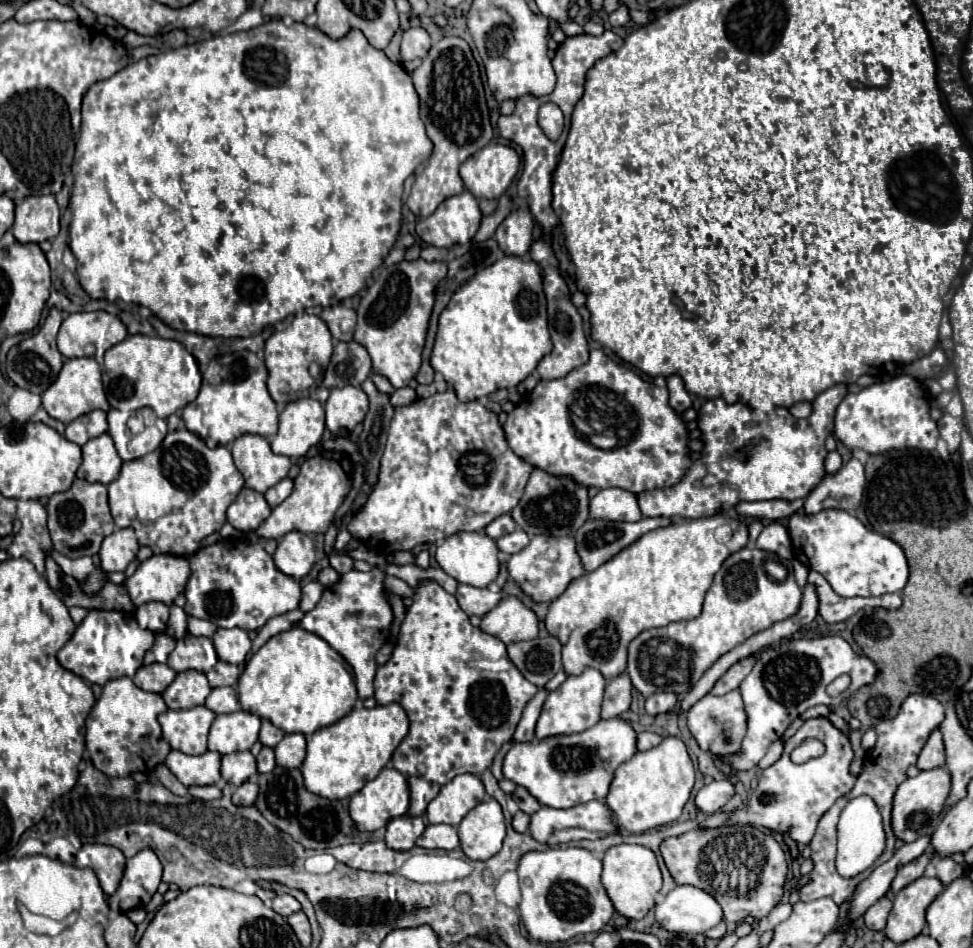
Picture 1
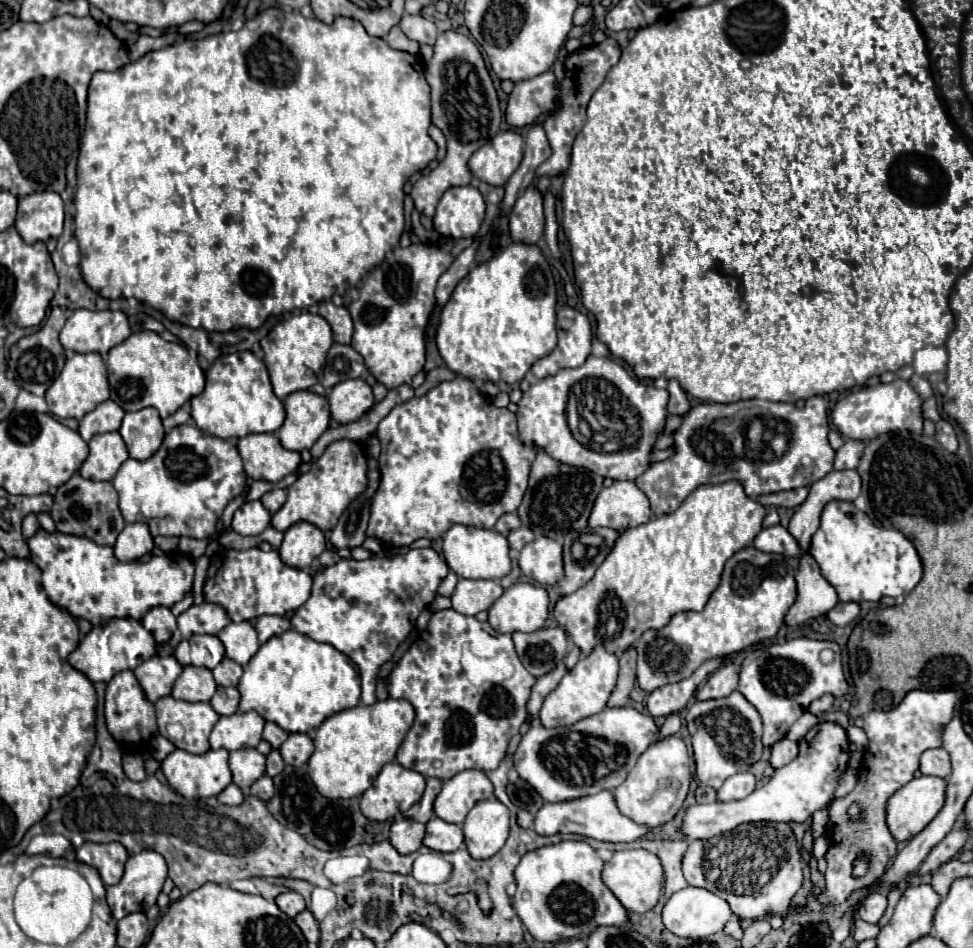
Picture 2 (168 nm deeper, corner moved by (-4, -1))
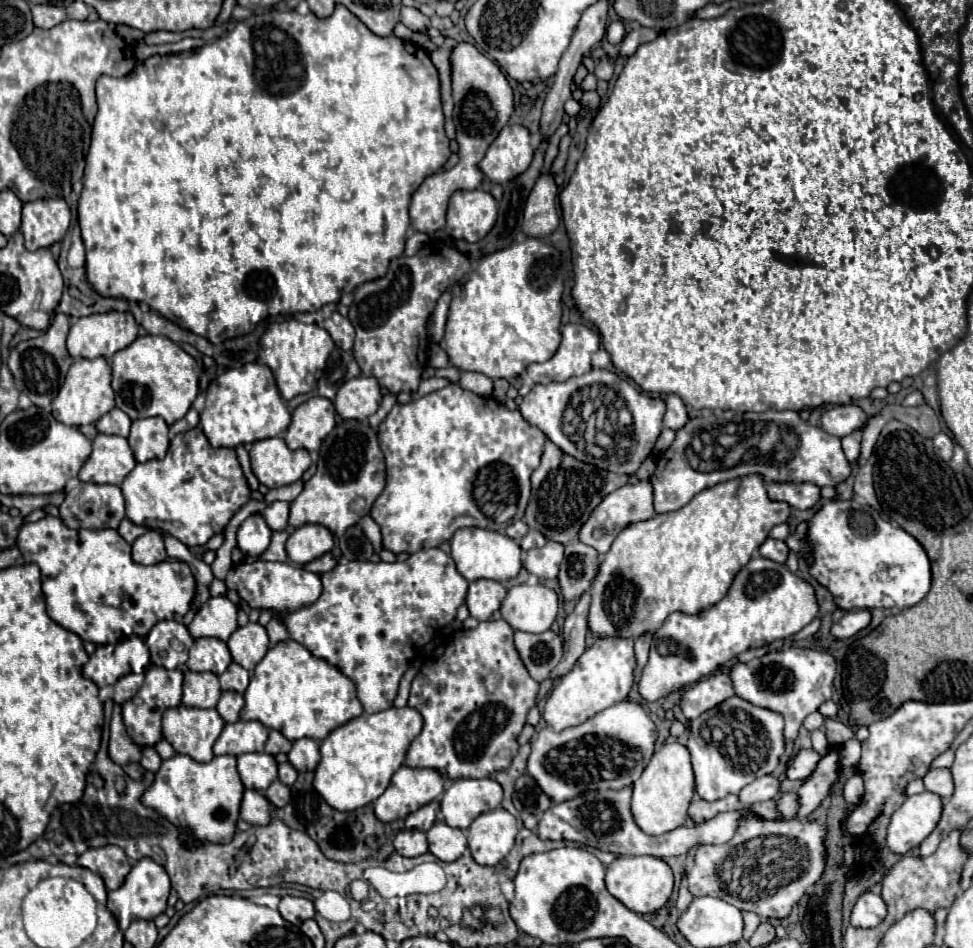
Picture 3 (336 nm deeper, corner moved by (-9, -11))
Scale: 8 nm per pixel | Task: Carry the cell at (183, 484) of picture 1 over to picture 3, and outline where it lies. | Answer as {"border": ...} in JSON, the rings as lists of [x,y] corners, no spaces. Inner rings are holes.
{"border":[[[197,426],[193,430],[187,430],[183,434],[177,434],[171,440],[171,446],[167,450],[167,456],[161,460],[149,460],[143,464],[137,464],[131,474],[121,484],[123,498],[125,498],[125,508],[127,508],[127,518],[135,524],[145,524],[145,526],[157,526],[175,536],[179,542],[185,546],[205,546],[215,534],[219,534],[233,514],[249,502],[249,484],[247,478],[241,470],[241,464],[235,456],[233,448],[213,448],[203,430]]]}

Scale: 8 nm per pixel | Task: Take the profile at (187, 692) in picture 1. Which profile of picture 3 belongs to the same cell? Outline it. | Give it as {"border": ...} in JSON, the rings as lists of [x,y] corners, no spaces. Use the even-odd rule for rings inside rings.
{"border":[[[185,670],[183,680],[183,704],[195,708],[215,708],[221,698],[221,686],[217,674]]]}

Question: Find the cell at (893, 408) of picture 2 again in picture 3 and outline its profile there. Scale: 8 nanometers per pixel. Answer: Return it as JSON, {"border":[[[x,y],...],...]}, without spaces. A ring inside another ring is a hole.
{"border":[[[855,404],[833,406],[821,414],[821,428],[833,436],[847,436],[857,428],[865,428],[869,416]]]}

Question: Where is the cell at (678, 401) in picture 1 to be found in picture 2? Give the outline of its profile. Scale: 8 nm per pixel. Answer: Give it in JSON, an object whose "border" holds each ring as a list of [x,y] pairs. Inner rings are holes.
{"border":[[[676,380],[668,382],[668,392],[670,392],[670,400],[668,400],[668,414],[686,414],[690,410],[690,400],[686,396],[686,392],[680,388],[680,384]]]}

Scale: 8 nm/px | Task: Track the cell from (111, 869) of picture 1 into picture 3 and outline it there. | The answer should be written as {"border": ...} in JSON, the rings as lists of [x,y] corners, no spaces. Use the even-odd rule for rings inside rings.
{"border":[[[101,846],[101,848],[85,850],[77,858],[77,864],[97,872],[103,878],[107,890],[119,888],[131,870],[129,858],[119,846]]]}

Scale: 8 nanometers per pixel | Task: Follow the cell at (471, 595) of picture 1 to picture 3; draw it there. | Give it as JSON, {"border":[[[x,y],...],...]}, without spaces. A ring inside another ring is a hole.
{"border":[[[475,580],[469,584],[467,594],[467,606],[473,618],[477,620],[489,620],[495,610],[499,610],[503,598],[507,594],[507,588],[495,580]]]}

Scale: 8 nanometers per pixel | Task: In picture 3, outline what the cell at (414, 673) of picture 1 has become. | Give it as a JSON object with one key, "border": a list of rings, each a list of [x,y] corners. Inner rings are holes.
{"border":[[[485,620],[485,622],[479,622],[479,626],[473,629],[458,629],[444,637],[443,642],[440,642],[433,650],[429,660],[425,660],[422,664],[419,674],[415,676],[413,680],[413,686],[411,686],[411,694],[409,694],[409,706],[417,708],[425,720],[423,724],[423,730],[421,734],[411,742],[409,750],[407,750],[407,760],[405,764],[411,766],[411,768],[435,768],[439,770],[445,778],[485,778],[489,776],[491,772],[497,772],[497,770],[505,770],[511,760],[515,758],[517,754],[517,736],[525,724],[525,718],[527,718],[527,712],[531,706],[535,706],[535,698],[537,698],[537,692],[539,692],[539,684],[529,676],[527,668],[523,666],[521,658],[519,658],[519,652],[515,650],[513,646],[513,628],[505,622],[505,620]],[[495,664],[507,664],[507,672],[499,670],[499,666]],[[501,676],[501,680],[497,682],[495,678]]]}

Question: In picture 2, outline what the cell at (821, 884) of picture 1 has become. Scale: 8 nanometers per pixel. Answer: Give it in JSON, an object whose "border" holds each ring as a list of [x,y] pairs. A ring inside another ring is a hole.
{"border":[[[912,690],[906,694],[906,698],[894,708],[894,710],[874,710],[864,718],[864,732],[870,738],[870,746],[864,754],[862,766],[858,770],[858,784],[856,788],[844,796],[838,798],[828,812],[828,852],[826,852],[826,886],[822,892],[816,894],[816,900],[822,906],[836,906],[846,902],[846,898],[850,898],[850,894],[868,888],[870,884],[874,884],[874,880],[884,874],[886,864],[890,858],[896,856],[896,840],[888,830],[886,824],[886,804],[888,798],[902,788],[906,782],[910,782],[914,778],[914,770],[918,768],[918,760],[920,754],[928,748],[936,748],[942,746],[942,730],[944,724],[952,718],[954,712],[954,704],[956,704],[956,694],[950,690],[942,690],[942,692],[922,692],[922,690]],[[858,802],[864,812],[866,812],[866,820],[862,824],[854,824],[848,820],[846,808]],[[868,848],[874,856],[872,864],[870,864],[870,872],[862,878],[854,878],[852,876],[852,860],[860,854],[860,850]]]}

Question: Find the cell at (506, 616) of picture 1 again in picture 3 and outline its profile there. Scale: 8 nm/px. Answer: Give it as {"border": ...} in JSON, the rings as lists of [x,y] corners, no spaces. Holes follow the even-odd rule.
{"border":[[[517,584],[509,588],[503,604],[501,616],[509,622],[513,630],[523,632],[545,632],[555,622],[559,610],[559,600],[555,590],[543,584]]]}

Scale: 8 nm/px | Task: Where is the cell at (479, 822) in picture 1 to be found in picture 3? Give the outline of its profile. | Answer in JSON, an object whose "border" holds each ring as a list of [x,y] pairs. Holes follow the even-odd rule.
{"border":[[[505,808],[483,812],[469,828],[469,850],[477,864],[495,866],[503,860],[515,844],[517,820]]]}

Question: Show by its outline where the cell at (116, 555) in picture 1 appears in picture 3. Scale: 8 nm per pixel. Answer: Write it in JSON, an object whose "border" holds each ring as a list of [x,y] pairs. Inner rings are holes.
{"border":[[[145,532],[133,542],[133,560],[137,564],[157,564],[167,558],[163,538],[157,532]]]}

